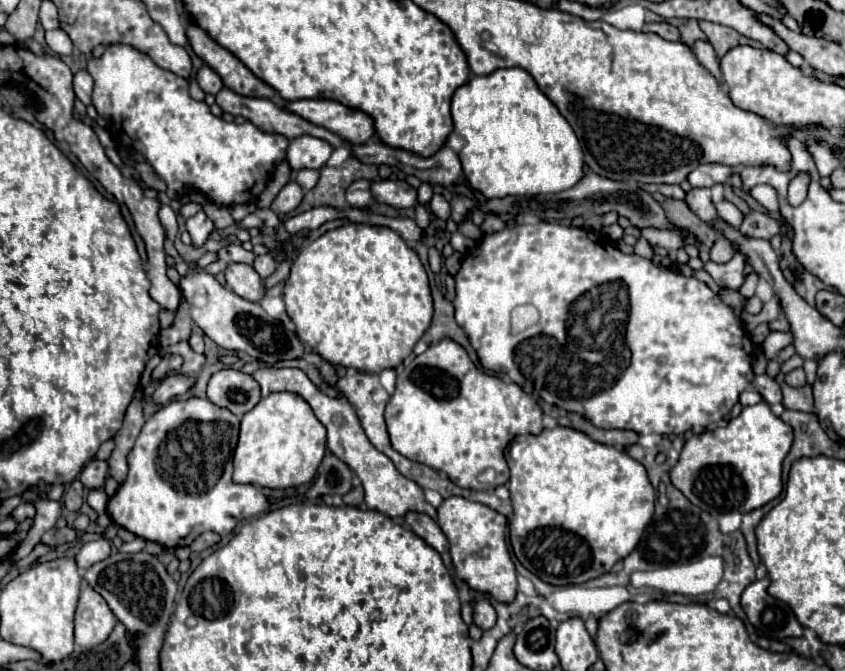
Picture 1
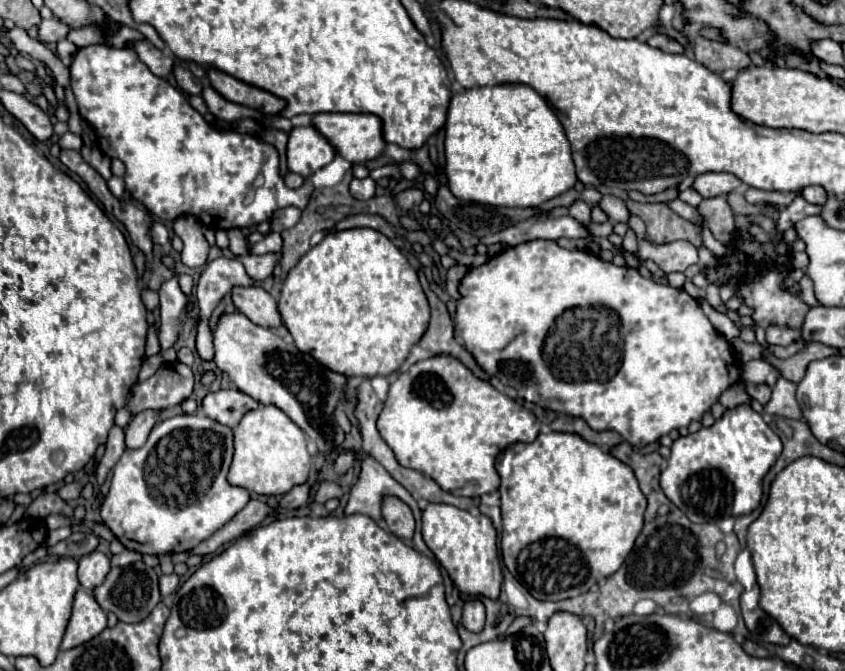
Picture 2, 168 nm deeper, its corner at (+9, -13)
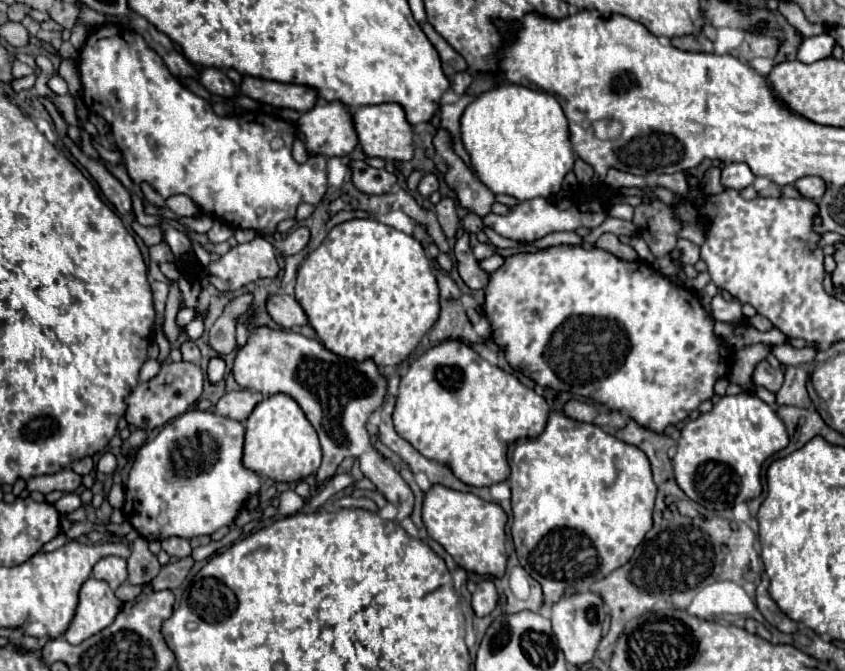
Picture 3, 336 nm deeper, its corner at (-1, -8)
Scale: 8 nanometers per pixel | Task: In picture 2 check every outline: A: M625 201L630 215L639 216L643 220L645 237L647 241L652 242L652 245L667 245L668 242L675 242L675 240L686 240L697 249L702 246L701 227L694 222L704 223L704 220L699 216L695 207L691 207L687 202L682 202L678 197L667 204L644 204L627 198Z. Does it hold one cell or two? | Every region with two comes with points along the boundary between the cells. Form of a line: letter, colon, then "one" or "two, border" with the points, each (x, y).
A: two, border (666, 205), (680, 215), (693, 222)

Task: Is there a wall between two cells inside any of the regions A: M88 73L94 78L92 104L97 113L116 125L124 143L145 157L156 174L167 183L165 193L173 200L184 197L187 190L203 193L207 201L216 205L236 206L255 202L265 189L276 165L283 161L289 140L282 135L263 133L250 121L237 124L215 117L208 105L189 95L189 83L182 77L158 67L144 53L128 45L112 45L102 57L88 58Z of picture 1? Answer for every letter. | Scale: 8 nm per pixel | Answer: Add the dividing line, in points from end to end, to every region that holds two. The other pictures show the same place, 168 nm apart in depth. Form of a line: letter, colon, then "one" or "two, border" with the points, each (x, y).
A: one

